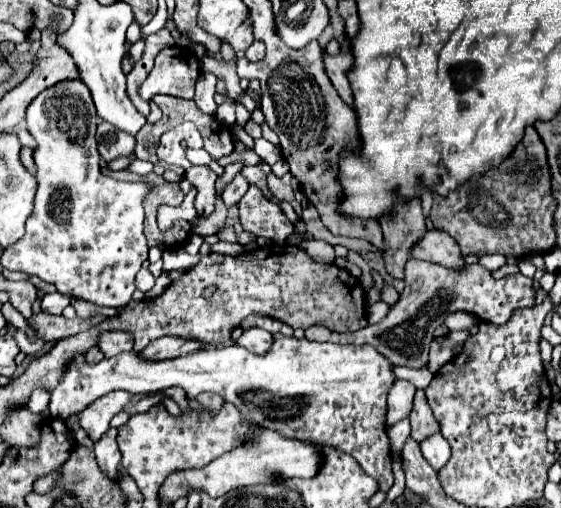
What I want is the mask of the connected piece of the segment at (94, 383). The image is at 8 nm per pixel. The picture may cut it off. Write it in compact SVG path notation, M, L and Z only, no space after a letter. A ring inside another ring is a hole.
M276 334L272 350L264 356L252 354L236 342L222 348L202 348L164 362L148 362L138 358L136 352L128 352L88 366L84 356L76 356L64 380L52 390L48 408L54 418L64 420L112 390L156 394L170 386L180 386L190 400L200 392L214 392L226 402L232 402L244 418L260 428L276 430L286 438L326 444L350 454L378 482L380 492L388 492L394 476L384 418L386 396L394 382L392 362L372 346L312 342Z

